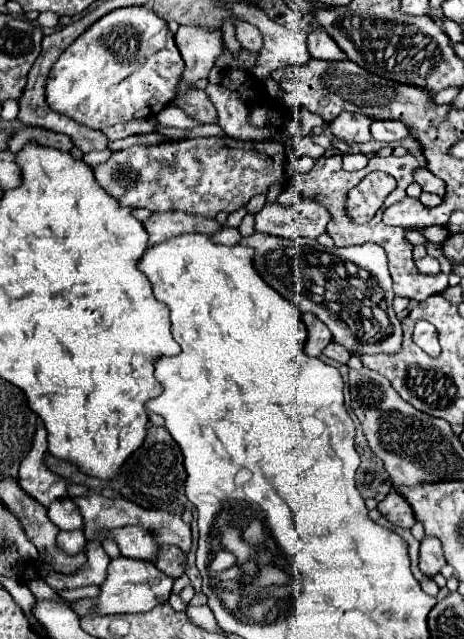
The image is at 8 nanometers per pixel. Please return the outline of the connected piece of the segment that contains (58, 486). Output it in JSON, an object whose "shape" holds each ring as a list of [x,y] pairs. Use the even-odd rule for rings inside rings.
{"shape":[[[39,428],[33,438],[33,448],[25,456],[25,460],[19,466],[17,482],[21,490],[25,490],[31,498],[35,498],[45,508],[57,500],[67,496],[67,480],[55,476],[43,462],[43,456],[47,454],[47,436],[45,428]]]}

